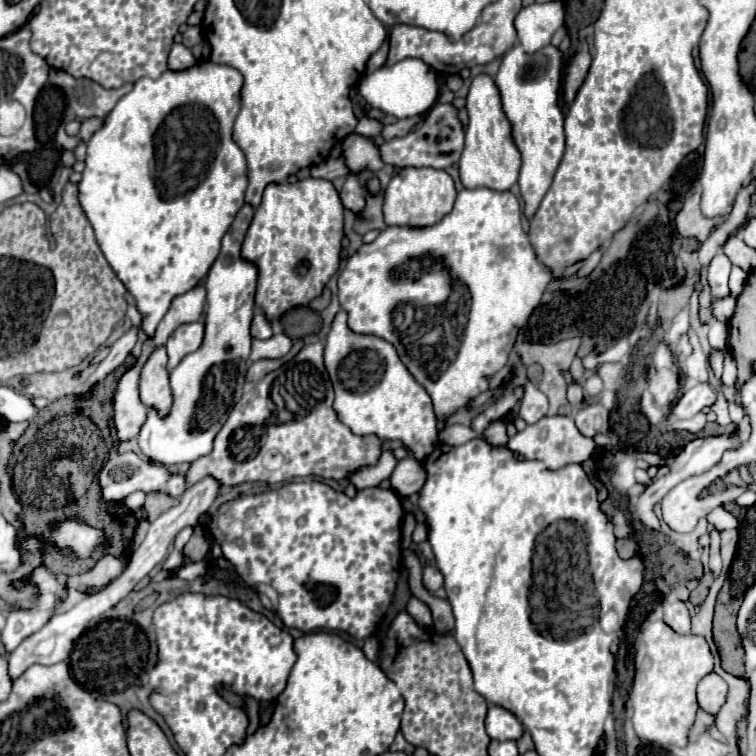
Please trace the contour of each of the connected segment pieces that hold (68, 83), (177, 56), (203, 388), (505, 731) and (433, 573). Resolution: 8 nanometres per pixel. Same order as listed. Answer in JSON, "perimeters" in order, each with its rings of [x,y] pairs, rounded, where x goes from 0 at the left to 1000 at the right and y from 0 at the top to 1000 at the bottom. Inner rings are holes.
{"perimeters":[[[[67,91],[65,94],[65,107],[83,118],[83,123],[89,126],[91,142],[107,157],[142,155],[144,147],[149,144],[149,139],[165,123],[171,123],[171,118],[176,115],[173,110],[168,110],[168,112],[163,112],[157,118],[136,118],[126,107],[99,104],[91,97],[78,94],[78,91]]],[[[231,57],[224,70],[224,91],[247,91],[250,86],[258,86],[258,75],[242,57]]],[[[321,271],[295,313],[292,335],[279,351],[271,366],[274,382],[274,409],[271,409],[271,446],[261,464],[250,467],[226,493],[226,520],[229,536],[218,552],[208,541],[197,541],[192,560],[181,575],[187,597],[205,612],[231,615],[255,612],[258,607],[276,602],[282,594],[282,581],[292,562],[300,557],[306,538],[321,522],[327,472],[332,467],[329,430],[335,422],[341,357],[332,345],[319,340],[319,321],[327,300],[335,290],[337,276]],[[308,340],[308,348],[303,348]]],[[[657,933],[647,935],[642,959],[644,959],[644,972],[657,980],[684,980],[692,972],[689,954],[679,943]]],[[[562,750],[560,753],[560,774],[565,782],[578,782],[581,776],[586,776],[586,761],[581,758],[578,750]]]]}

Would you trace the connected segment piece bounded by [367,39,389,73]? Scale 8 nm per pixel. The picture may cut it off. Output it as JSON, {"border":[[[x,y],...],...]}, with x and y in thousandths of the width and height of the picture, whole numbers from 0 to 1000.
{"border":[[[515,52],[507,57],[507,62],[488,78],[488,83],[485,83],[485,97],[488,94],[493,94],[493,91],[501,91],[507,83],[509,83],[509,78],[512,78],[512,65],[515,65]]]}

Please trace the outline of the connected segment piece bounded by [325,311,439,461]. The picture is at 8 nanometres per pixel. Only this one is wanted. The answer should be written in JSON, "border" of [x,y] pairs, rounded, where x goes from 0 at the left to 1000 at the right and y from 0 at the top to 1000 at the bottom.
{"border":[[[448,411],[430,454],[430,488],[443,515],[440,541],[451,560],[456,560],[470,575],[499,575],[507,583],[533,583],[536,591],[546,597],[552,610],[560,610],[581,586],[581,573],[575,562],[573,533],[565,517],[546,501],[533,478],[528,475],[522,459],[496,443],[475,443],[459,433],[459,414]]]}

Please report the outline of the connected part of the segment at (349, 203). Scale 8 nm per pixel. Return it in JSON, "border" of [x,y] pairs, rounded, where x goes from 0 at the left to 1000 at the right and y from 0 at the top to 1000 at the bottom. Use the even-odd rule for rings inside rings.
{"border":[[[467,229],[459,231],[454,250],[451,250],[451,266],[467,282],[478,282],[483,276],[483,253],[480,253],[480,245],[475,242],[472,231],[467,231]]]}

